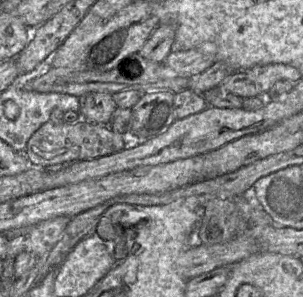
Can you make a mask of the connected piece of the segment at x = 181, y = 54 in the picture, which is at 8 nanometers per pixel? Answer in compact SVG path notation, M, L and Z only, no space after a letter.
M206 42L189 50L172 50L162 63L178 75L190 78L212 66L216 56L217 46Z

